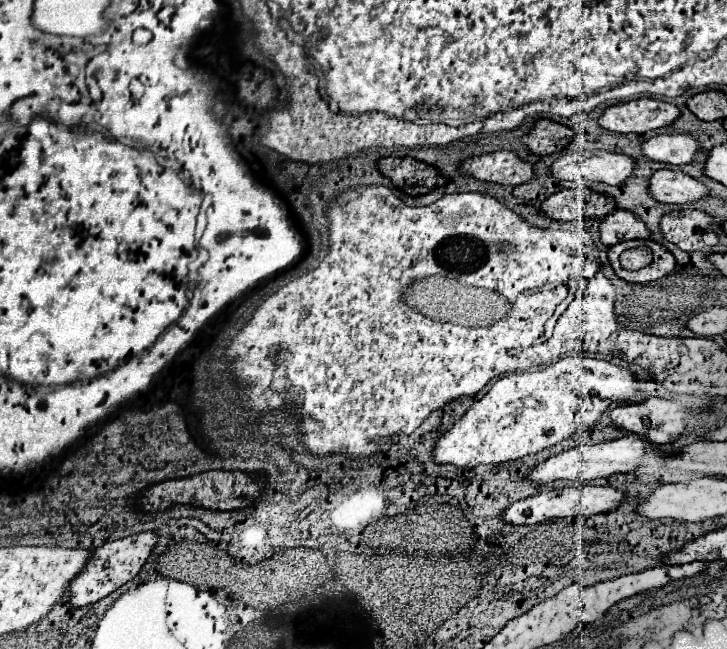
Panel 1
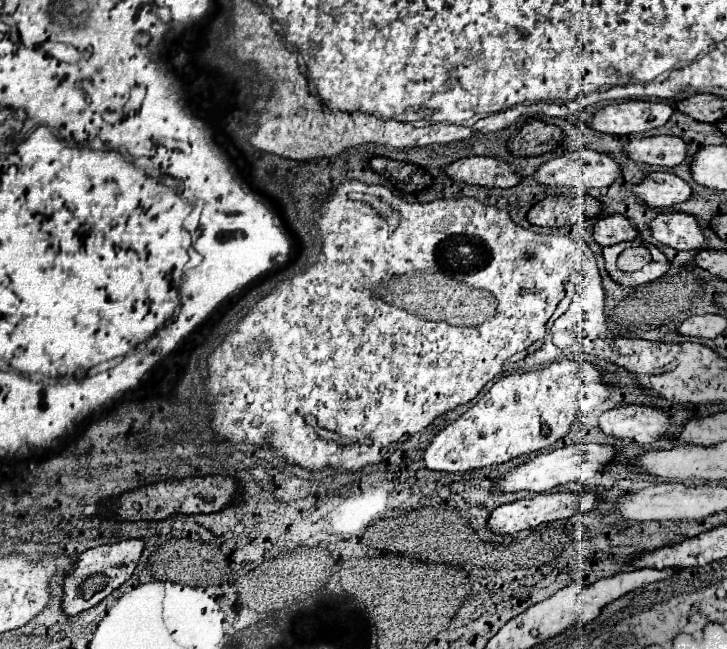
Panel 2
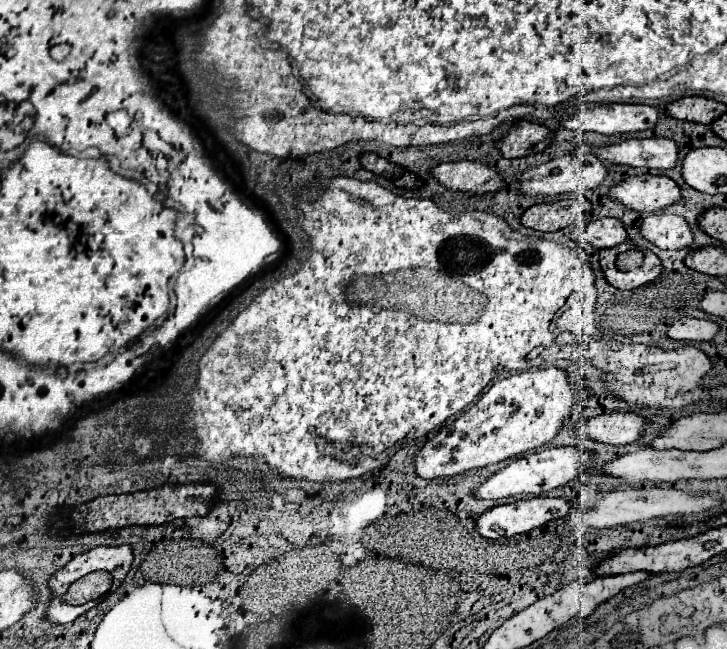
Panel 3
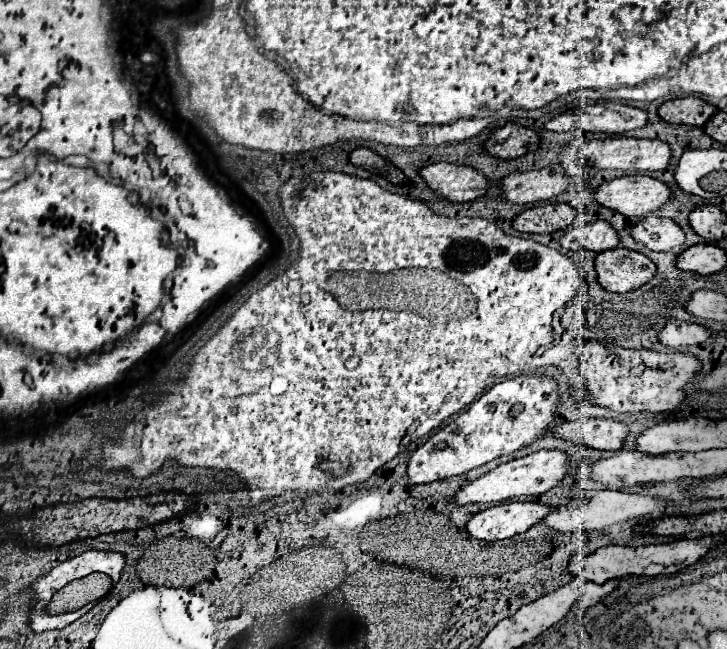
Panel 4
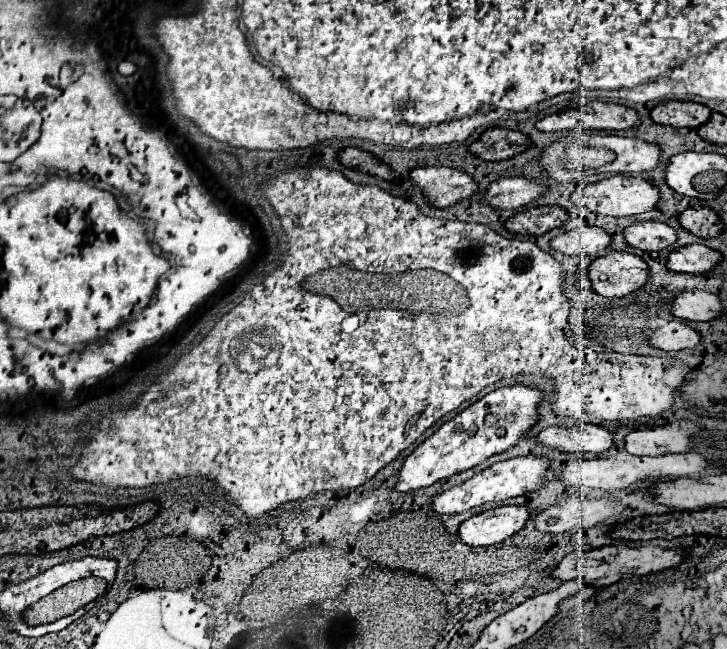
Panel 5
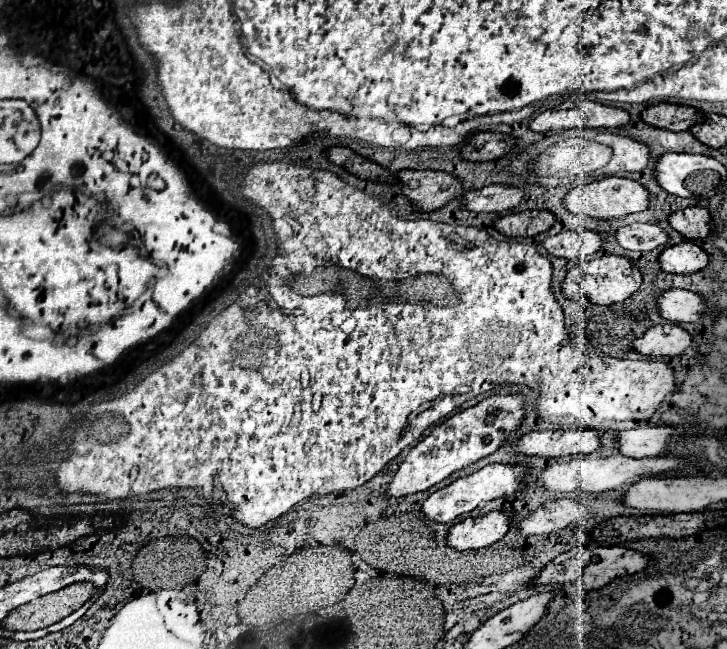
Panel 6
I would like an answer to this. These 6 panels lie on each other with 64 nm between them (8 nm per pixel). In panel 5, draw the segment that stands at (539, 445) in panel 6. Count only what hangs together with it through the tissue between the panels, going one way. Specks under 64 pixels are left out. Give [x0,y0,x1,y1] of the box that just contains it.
[538,424,614,454]

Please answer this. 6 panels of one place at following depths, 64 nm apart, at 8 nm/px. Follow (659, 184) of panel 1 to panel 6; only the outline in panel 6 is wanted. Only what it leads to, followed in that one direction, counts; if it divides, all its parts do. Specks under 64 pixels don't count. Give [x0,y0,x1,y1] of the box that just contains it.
[564,176,650,220]

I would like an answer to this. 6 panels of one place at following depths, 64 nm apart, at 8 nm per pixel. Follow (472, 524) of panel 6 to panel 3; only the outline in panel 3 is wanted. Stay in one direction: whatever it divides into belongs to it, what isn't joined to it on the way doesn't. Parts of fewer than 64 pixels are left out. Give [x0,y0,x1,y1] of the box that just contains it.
[478,498,572,540]

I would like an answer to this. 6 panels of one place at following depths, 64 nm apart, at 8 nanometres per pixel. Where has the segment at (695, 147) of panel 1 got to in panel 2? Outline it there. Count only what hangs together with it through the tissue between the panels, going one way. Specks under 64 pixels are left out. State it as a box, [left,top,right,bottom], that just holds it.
[624,136,688,168]

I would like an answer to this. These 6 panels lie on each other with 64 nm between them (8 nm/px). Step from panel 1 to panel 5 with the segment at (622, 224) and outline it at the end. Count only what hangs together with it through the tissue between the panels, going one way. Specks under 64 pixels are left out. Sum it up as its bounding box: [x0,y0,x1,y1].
[552,226,612,256]

